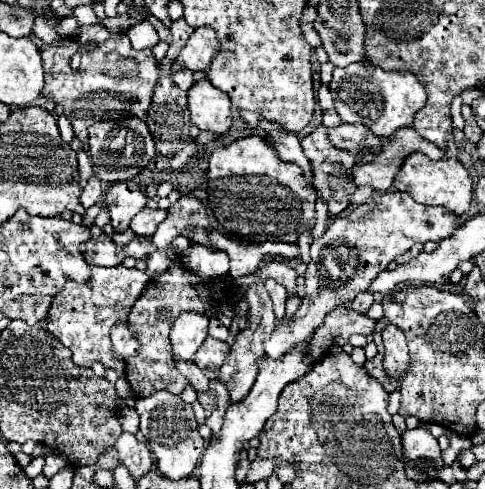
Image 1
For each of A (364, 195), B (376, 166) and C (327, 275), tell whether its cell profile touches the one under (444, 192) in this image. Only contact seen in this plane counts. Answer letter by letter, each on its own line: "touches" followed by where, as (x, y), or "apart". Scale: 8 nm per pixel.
A: apart
B: touches (418, 152)
C: touches (426, 204)

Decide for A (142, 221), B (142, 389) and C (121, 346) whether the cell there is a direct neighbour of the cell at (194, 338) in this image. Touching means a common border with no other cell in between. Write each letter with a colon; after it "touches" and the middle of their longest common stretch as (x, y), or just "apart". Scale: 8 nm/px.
A: apart
B: touches (174, 321)
C: apart

